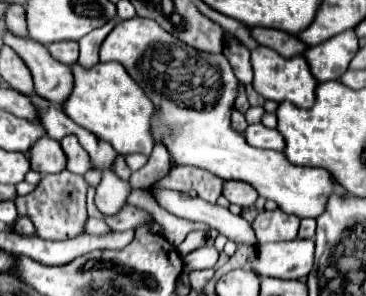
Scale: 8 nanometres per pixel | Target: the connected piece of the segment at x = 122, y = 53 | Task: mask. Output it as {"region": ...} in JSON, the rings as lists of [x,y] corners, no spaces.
{"region":[[[121,20],[99,50],[101,62],[119,62],[127,74],[145,90],[155,106],[153,140],[163,142],[175,166],[207,170],[223,180],[251,184],[265,200],[275,200],[287,214],[317,218],[325,210],[331,192],[337,190],[329,172],[289,164],[283,152],[251,148],[243,134],[231,128],[231,112],[239,94],[239,80],[223,54],[209,54],[189,48],[173,34],[165,32],[155,20]]]}

